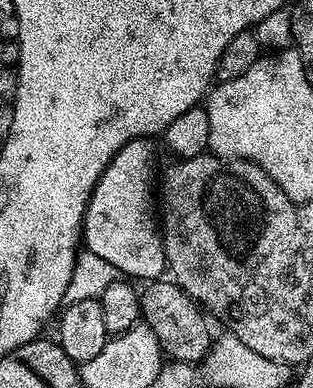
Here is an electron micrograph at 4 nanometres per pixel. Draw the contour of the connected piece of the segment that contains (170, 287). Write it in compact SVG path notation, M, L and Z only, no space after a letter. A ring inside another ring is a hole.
M157 279L149 281L140 293L140 315L143 324L154 331L161 350L172 361L187 361L199 363L203 361L210 348L210 336L204 330L206 313L192 298L176 285L171 279Z

